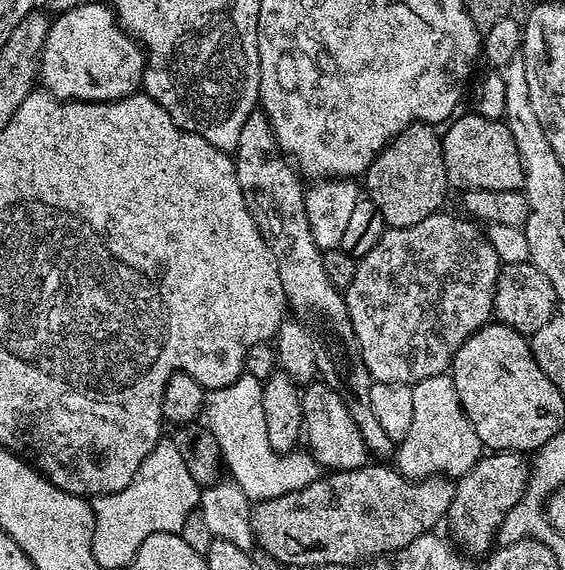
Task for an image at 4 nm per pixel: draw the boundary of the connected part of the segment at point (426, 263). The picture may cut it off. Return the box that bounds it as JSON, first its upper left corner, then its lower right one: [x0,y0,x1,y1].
[344,210,500,384]

